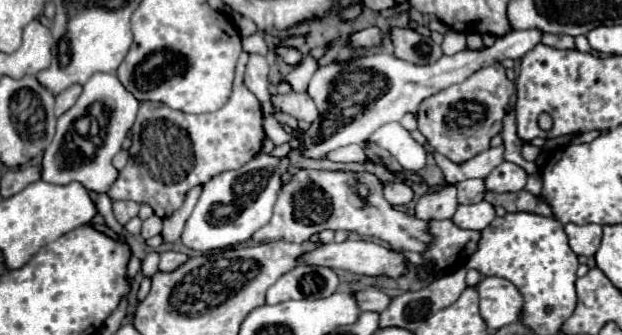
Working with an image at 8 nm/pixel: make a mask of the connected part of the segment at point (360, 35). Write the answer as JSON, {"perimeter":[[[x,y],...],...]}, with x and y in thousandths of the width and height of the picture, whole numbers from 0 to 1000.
{"perimeter":[[[595,78],[579,96],[569,96],[563,107],[563,137],[566,143],[601,143],[601,137],[611,137],[614,119],[617,119],[617,96],[608,78]]]}

